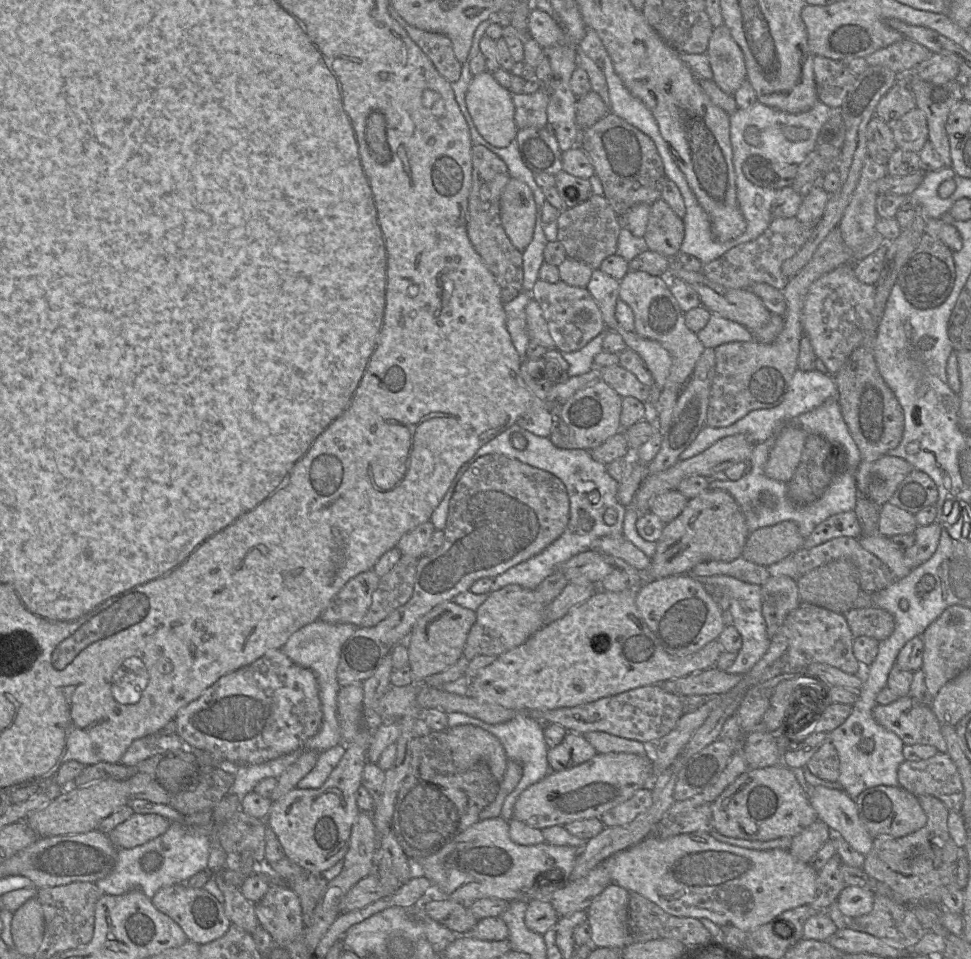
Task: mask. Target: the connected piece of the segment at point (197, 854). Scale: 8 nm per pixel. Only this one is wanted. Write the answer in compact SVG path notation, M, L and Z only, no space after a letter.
M135 799L127 803L134 813L158 814L171 822L168 830L147 843L132 849L117 849L117 860L112 872L95 884L103 895L119 896L132 890L141 890L149 899L161 888L183 884L201 871L216 873L226 869L226 853L217 844L212 846L213 826L192 828L184 824L178 811L165 804Z

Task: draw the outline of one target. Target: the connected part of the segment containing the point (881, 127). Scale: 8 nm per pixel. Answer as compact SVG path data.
M874 116L867 125L866 147L868 156L881 165L886 165L897 149L889 125L877 116Z

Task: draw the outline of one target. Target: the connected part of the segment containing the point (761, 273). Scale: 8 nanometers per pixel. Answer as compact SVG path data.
M796 217L774 218L769 227L756 239L739 244L728 250L721 257L703 265L703 274L711 281L730 289L749 289L756 283L766 283L783 291L789 278L783 274L782 265L793 257L808 241L814 226L807 226Z

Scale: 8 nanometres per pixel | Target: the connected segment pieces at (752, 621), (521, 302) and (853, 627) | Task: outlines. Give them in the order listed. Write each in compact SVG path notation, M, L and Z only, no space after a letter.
M692 572L681 575L687 575L703 585L713 585L728 590L730 593L730 606L727 612L727 622L731 623L739 632L742 645L735 661L725 672L739 675L747 674L767 652L771 642L767 637L766 623L762 615L761 586L745 583L725 575L701 577L694 575Z
M522 290L513 300L503 305L506 314L506 328L514 347L522 358L526 357L526 350L530 341L525 307L531 298L531 293Z
M853 608L844 616L853 637L868 636L882 641L894 631L895 622L892 614L881 608Z

